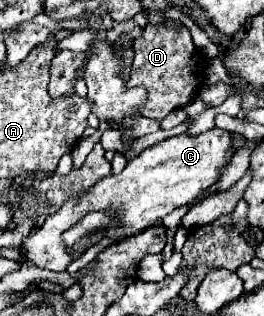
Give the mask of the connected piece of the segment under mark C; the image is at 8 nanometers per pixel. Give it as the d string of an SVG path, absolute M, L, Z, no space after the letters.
M212 128L198 136L188 136L188 134L172 136L168 140L162 140L142 150L136 158L132 158L126 164L122 174L112 174L112 176L106 176L104 180L98 180L88 192L82 192L76 200L68 200L56 214L48 216L44 226L24 242L24 248L26 248L24 252L28 260L32 260L40 268L48 268L56 272L66 270L76 256L80 256L86 248L90 248L104 236L102 232L92 238L84 238L76 244L76 248L72 248L70 254L66 252L66 246L60 234L66 228L70 228L76 220L80 220L80 216L92 210L106 210L106 208L114 210L112 222L108 224L106 232L118 240L118 238L142 232L144 228L152 226L156 220L164 218L178 206L192 204L210 186L218 182L222 170L230 164L230 158L236 152L232 146L232 140L234 140L232 132L222 128Z

